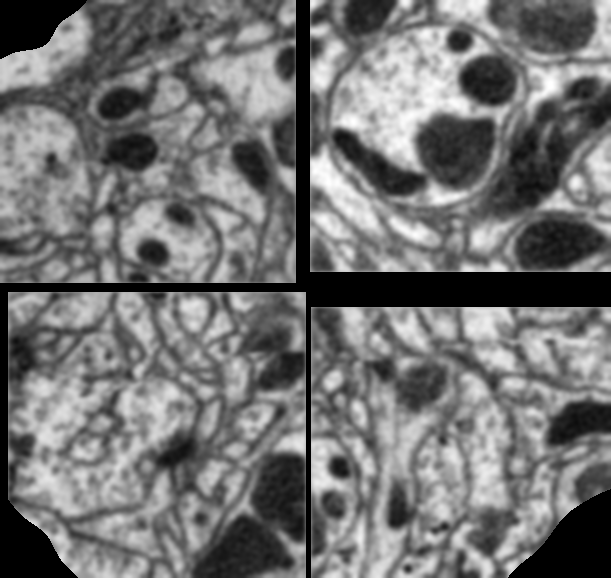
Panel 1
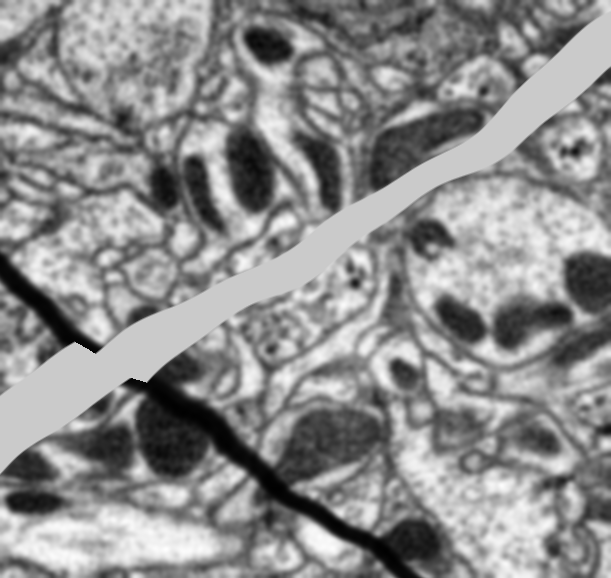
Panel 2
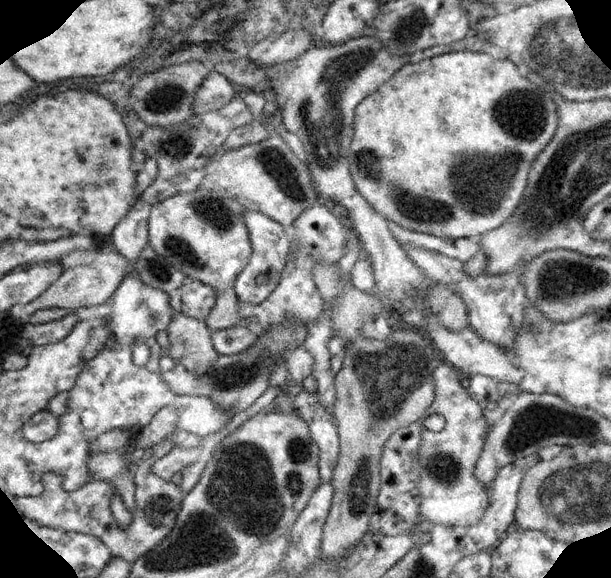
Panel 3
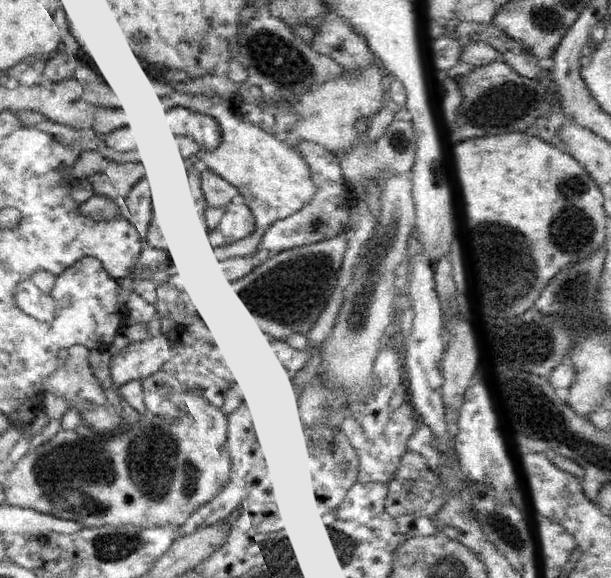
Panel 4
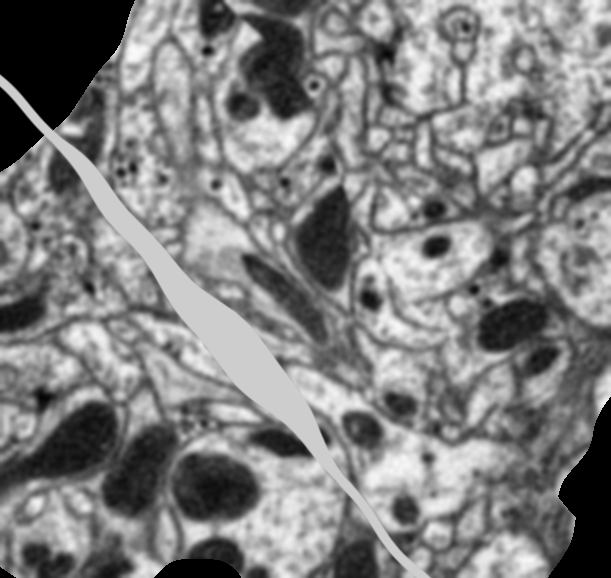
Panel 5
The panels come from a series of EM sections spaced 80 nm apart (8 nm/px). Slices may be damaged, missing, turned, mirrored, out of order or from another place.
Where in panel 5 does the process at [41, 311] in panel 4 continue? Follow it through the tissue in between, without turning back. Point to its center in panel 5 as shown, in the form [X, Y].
[461, 25]

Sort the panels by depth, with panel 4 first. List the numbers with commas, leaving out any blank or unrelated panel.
4, 5, 1, 3, 2

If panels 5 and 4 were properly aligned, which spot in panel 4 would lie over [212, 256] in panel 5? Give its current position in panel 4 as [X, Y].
[357, 383]

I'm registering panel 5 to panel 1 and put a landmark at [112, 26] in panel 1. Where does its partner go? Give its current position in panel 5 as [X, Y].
[564, 435]

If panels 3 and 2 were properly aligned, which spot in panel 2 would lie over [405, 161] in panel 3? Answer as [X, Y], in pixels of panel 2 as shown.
[465, 259]

